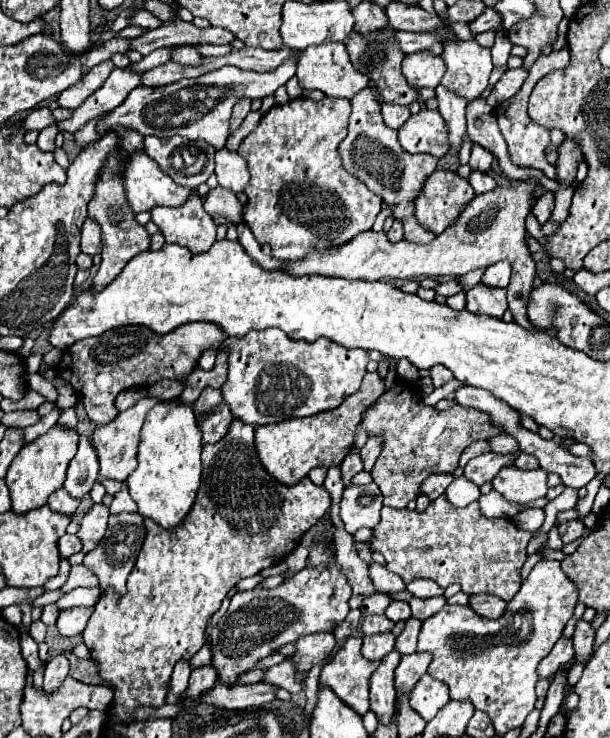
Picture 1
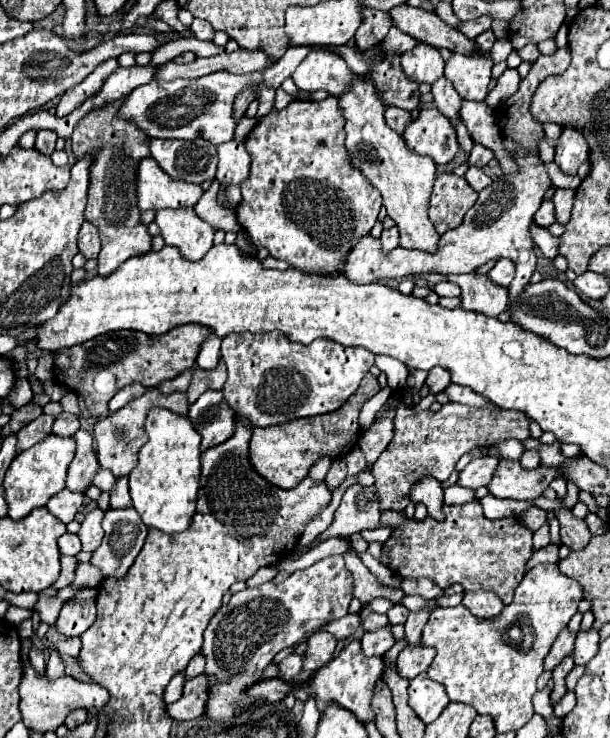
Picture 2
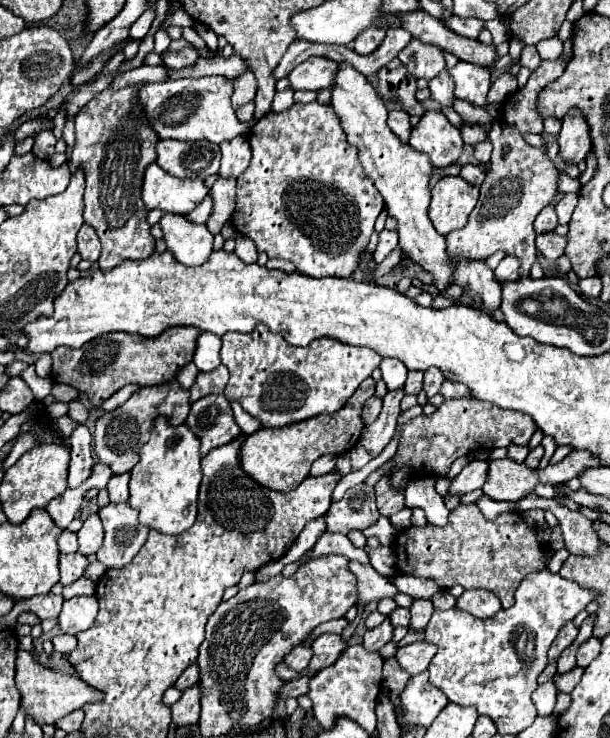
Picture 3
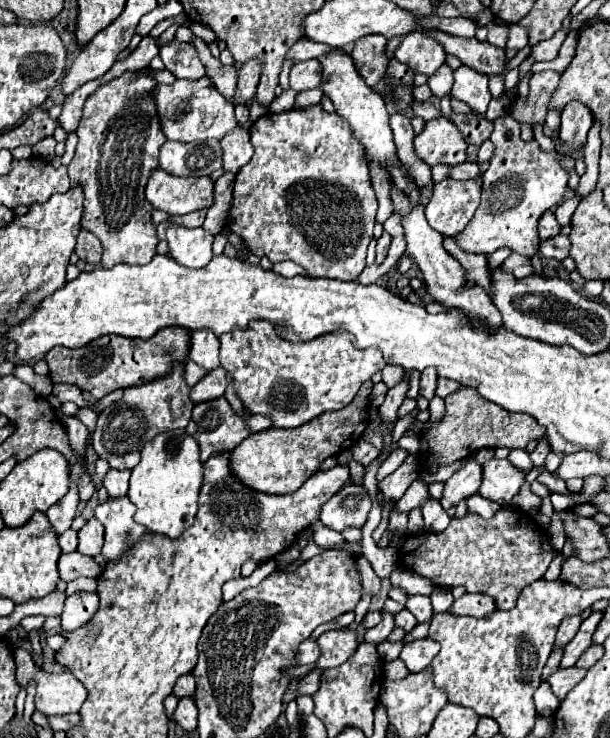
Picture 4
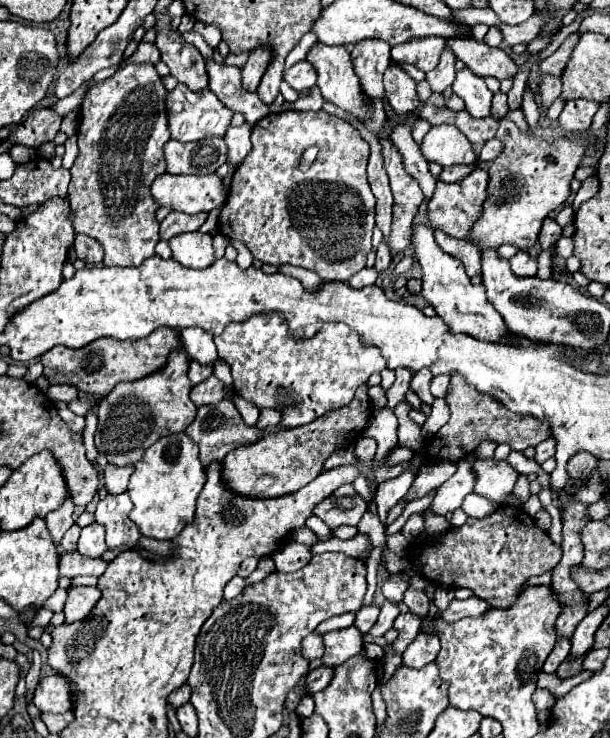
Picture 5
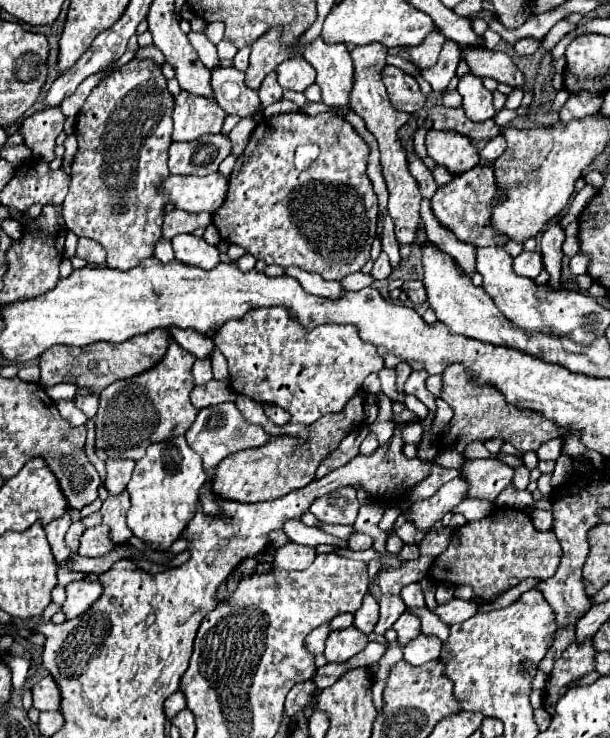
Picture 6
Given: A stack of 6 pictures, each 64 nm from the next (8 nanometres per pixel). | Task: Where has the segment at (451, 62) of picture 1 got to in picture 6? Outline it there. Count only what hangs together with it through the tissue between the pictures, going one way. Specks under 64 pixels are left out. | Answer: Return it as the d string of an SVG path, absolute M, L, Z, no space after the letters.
M466 74L460 78L458 92L462 96L462 108L472 122L490 120L496 110L492 106L492 92L482 86L482 80L474 74Z

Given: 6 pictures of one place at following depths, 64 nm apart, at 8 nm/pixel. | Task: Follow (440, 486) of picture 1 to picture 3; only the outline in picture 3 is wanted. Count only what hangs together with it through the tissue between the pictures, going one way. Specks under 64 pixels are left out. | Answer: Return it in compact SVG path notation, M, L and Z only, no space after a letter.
M420 476L412 478L404 492L404 506L406 508L422 508L426 520L434 526L446 526L448 522L448 508L444 506L444 498L438 496L434 490L434 478Z

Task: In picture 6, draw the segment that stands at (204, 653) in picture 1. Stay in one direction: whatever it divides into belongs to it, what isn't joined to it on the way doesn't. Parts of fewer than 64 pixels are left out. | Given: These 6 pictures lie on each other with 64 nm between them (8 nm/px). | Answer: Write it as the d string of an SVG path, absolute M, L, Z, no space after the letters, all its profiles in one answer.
M178 690L178 692L174 692L166 702L164 702L164 716L166 716L166 720L170 720L170 718L174 718L180 710L184 710L186 708L186 698L182 698L182 692Z

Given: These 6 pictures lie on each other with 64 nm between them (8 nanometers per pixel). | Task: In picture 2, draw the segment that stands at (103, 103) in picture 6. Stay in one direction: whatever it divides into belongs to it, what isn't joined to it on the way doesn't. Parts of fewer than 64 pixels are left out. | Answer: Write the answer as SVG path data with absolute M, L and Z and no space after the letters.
M126 98L104 104L88 112L74 128L72 150L76 160L84 158L86 152L92 156L90 166L90 188L88 188L88 206L84 216L100 232L102 254L98 256L98 274L106 276L122 262L132 256L140 256L152 250L152 236L148 228L140 222L140 210L136 200L136 172L138 164L144 158L150 158L150 136L144 134L132 120L120 118L118 110Z

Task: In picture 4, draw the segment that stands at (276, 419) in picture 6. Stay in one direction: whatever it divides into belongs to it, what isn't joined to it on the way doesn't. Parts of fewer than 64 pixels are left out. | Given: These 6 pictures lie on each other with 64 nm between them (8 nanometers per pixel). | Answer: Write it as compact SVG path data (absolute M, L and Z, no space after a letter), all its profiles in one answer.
M242 414L242 418L244 418L244 422L250 426L250 430L254 430L254 432L260 432L260 430L266 430L266 428L272 426L272 420L270 420L268 416L262 416L262 414L248 416L248 418Z

